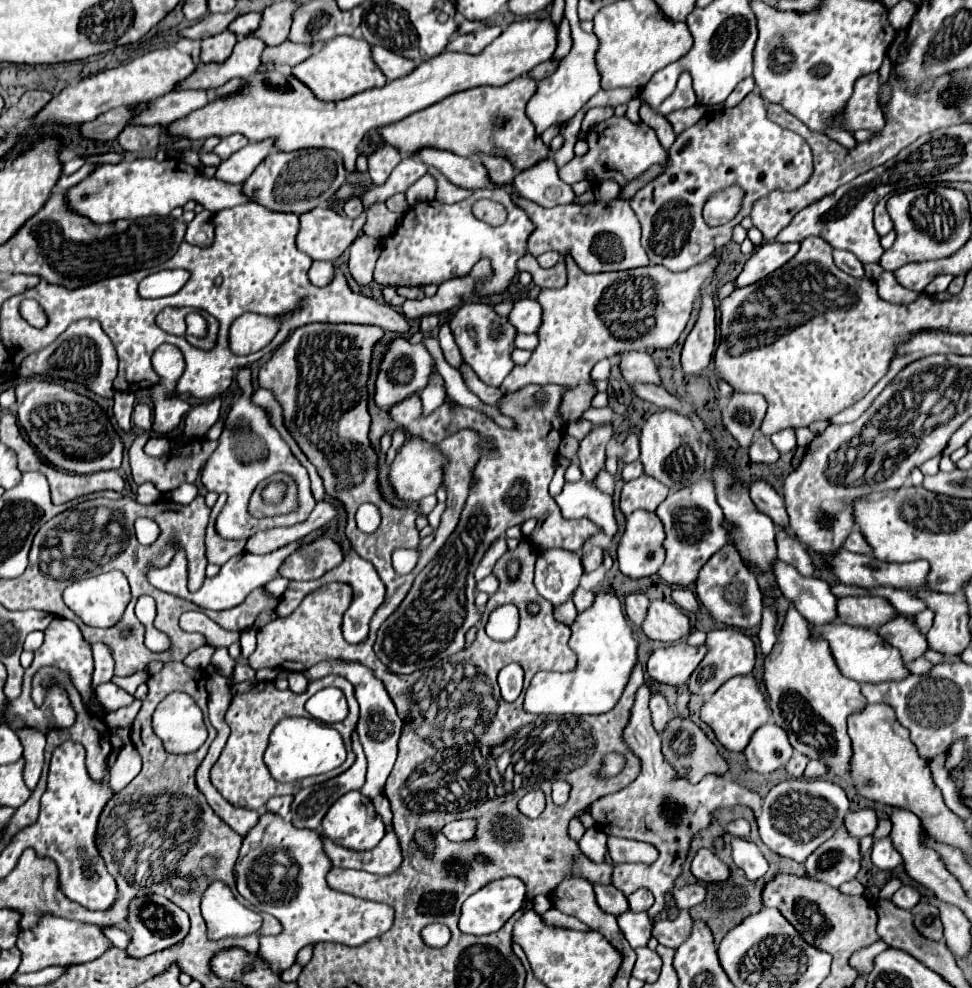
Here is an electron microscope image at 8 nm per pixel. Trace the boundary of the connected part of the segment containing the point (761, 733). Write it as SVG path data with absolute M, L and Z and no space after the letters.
M768 721L768 725L760 727L752 735L748 749L744 749L744 755L752 771L766 775L784 767L790 761L792 745L784 729L780 729L774 721Z

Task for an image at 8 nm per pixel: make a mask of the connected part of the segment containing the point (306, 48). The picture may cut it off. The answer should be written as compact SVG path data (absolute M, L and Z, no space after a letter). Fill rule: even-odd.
M284 41L276 47L266 47L264 53L262 53L262 61L268 63L276 63L276 65L296 65L304 59L308 59L312 55L314 47L312 45L296 45L296 43L290 43L290 41Z

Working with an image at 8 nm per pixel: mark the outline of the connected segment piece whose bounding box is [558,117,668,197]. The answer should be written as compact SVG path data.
M610 117L608 121L602 121L594 125L588 135L588 153L582 157L574 157L570 163L560 167L560 179L566 183L576 181L588 181L588 183L604 183L604 181L616 181L620 185L618 197L622 197L622 191L628 183L632 183L636 177L646 173L652 165L666 165L668 163L668 151L660 145L656 133L652 127L644 123L632 123L628 117Z

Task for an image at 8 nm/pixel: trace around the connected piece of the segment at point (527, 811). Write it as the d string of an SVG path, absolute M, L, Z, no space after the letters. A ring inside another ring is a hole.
M524 795L520 799L520 811L526 815L526 817L538 817L540 811L544 809L544 795Z

